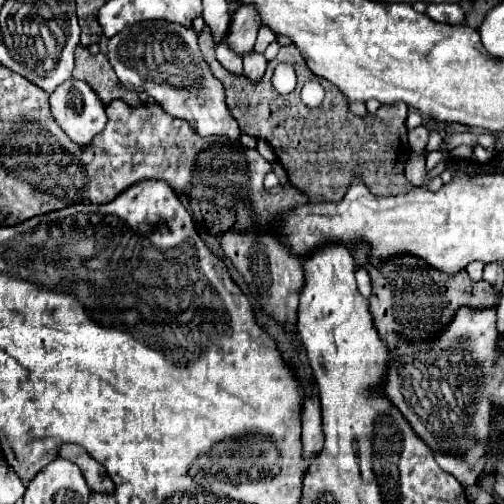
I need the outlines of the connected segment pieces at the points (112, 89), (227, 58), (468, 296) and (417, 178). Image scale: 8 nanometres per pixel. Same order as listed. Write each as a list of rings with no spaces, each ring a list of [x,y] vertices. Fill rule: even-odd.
[[[77,47],[73,77],[87,81],[105,105],[109,105],[113,99],[123,99],[133,107],[141,105],[139,95],[135,91],[121,87],[121,81],[117,79],[109,59],[103,53],[91,55],[85,47]]]
[[[223,35],[223,39],[215,45],[215,55],[217,55],[217,61],[219,61],[225,69],[229,69],[231,73],[243,71],[243,59],[225,43],[225,35]]]
[[[395,255],[379,265],[369,265],[365,261],[357,265],[367,269],[371,277],[373,291],[369,297],[369,311],[379,337],[389,345],[395,341],[395,333],[421,339],[441,331],[441,327],[453,319],[461,305],[489,307],[495,303],[491,285],[485,281],[471,281],[465,269],[461,269],[457,275],[445,275],[413,255]]]
[[[411,153],[409,161],[407,161],[407,171],[405,171],[409,183],[413,185],[423,185],[429,181],[427,169],[425,169],[425,155],[421,153]]]

